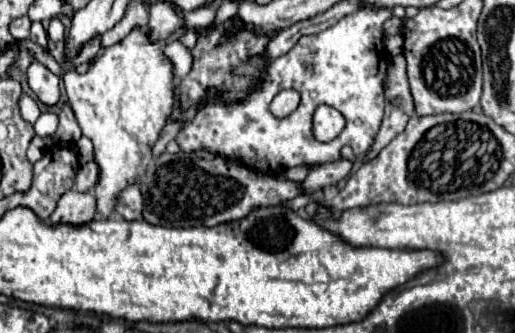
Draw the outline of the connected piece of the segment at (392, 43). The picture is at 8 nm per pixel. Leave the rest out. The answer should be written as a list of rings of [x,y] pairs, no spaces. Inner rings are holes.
[[[395,34],[395,36],[387,36],[385,38],[385,48],[391,56],[397,56],[403,52],[403,36],[401,34]]]

